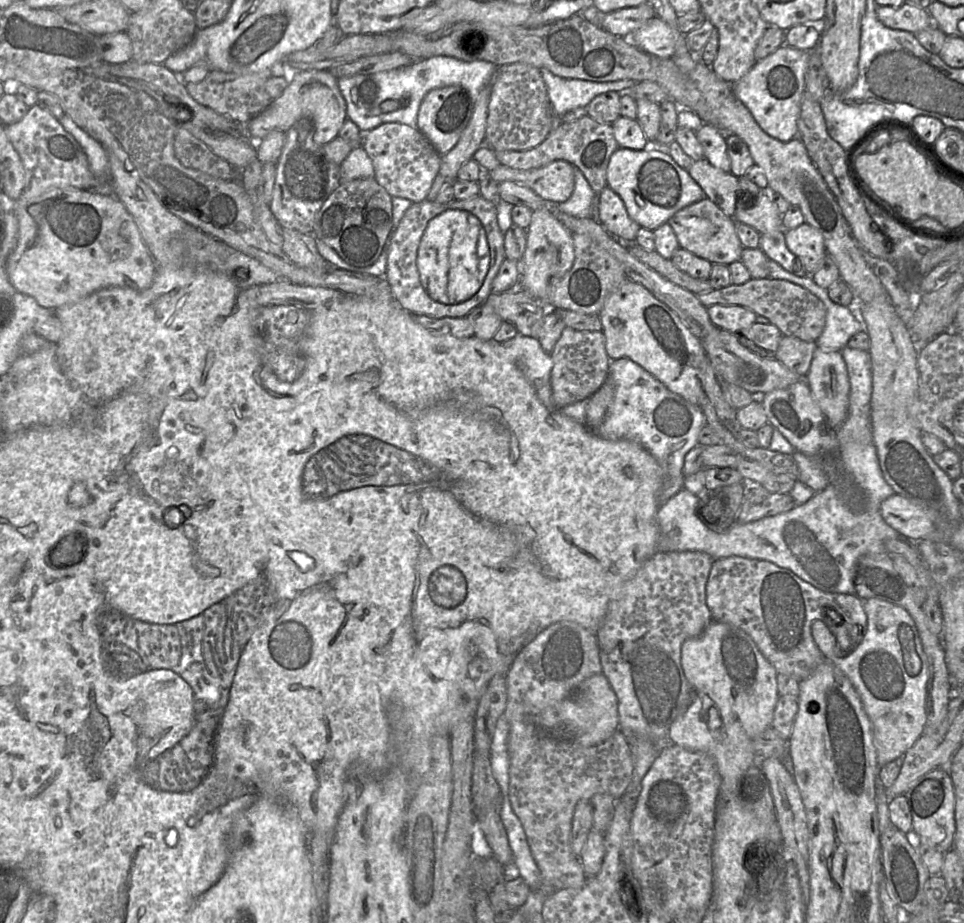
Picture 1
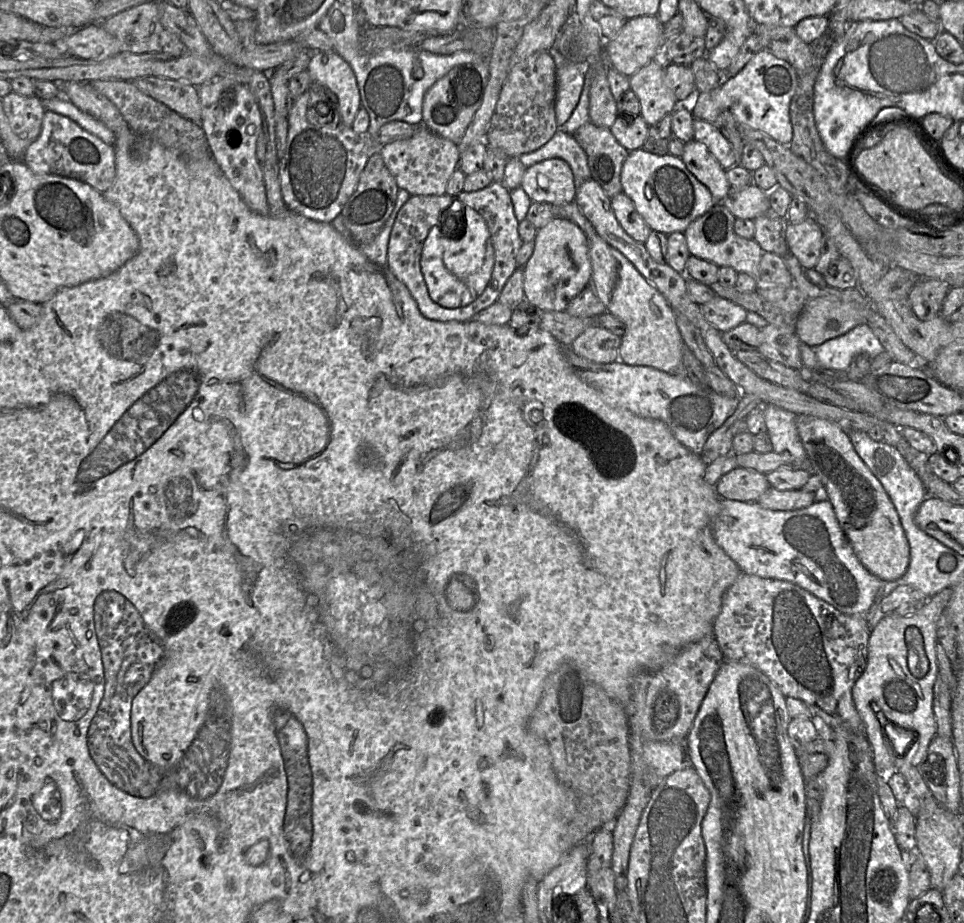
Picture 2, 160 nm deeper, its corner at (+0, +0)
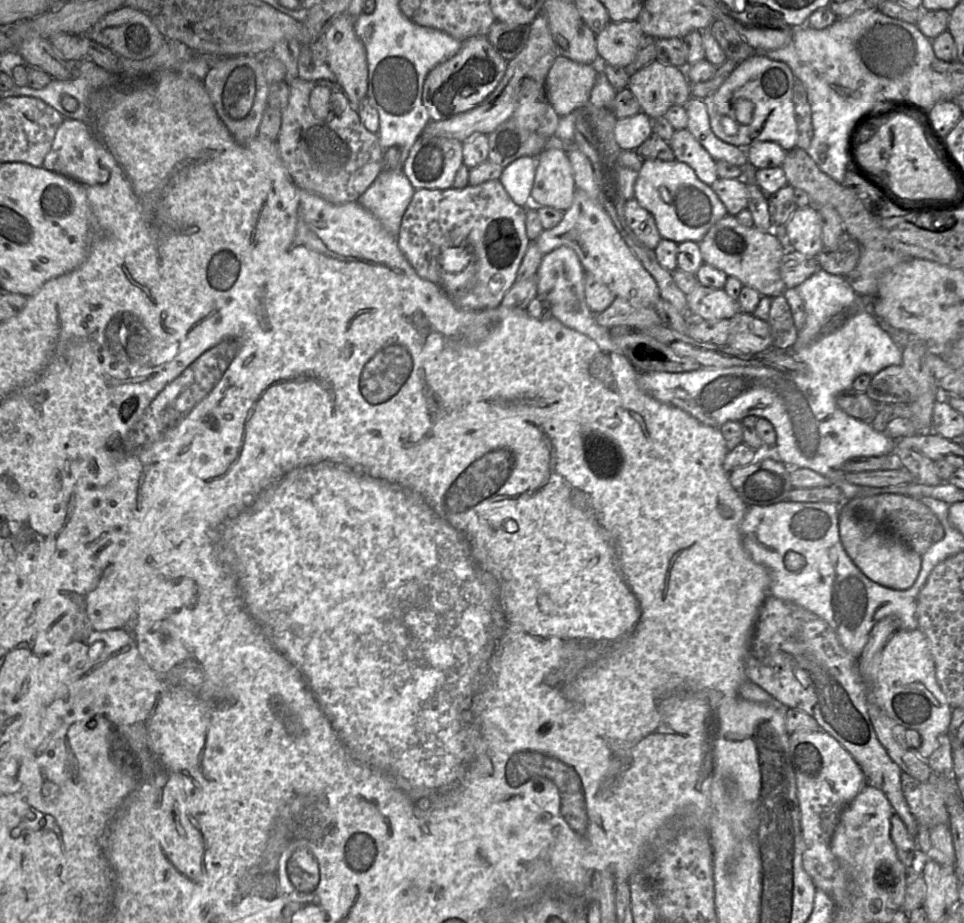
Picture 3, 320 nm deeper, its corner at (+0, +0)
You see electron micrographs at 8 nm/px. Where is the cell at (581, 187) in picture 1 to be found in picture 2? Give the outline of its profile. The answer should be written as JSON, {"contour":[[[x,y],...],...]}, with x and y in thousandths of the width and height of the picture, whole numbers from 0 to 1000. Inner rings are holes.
{"contour":[[[579,140],[573,150],[557,163],[544,166],[536,171],[547,182],[572,171],[586,173],[593,184],[598,206],[604,198],[613,193],[608,166],[594,146],[582,140]]]}

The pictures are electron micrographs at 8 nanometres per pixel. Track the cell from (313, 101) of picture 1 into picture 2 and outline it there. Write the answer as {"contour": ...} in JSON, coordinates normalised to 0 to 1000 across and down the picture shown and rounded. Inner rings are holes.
{"contour":[[[324,55],[318,77],[325,90],[339,94],[350,104],[353,133],[365,137],[374,106],[368,79],[360,66],[349,55]]]}

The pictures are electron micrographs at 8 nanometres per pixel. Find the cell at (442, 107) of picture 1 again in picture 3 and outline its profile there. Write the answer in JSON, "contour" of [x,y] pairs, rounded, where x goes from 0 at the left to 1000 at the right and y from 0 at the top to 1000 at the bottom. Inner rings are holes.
{"contour":[[[503,38],[491,39],[478,47],[476,56],[452,70],[440,89],[438,109],[448,131],[462,130],[495,116],[512,99],[524,80],[527,67]]]}

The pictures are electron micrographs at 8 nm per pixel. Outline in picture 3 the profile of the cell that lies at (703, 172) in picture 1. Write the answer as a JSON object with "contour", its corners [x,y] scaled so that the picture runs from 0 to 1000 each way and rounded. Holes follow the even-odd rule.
{"contour":[[[714,140],[700,141],[693,156],[701,174],[713,178],[732,200],[738,202],[745,194],[743,174]]]}

